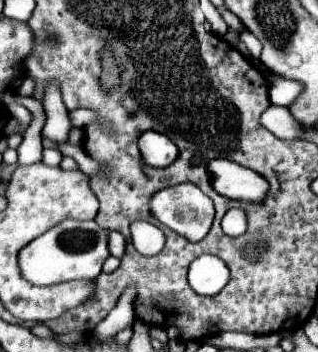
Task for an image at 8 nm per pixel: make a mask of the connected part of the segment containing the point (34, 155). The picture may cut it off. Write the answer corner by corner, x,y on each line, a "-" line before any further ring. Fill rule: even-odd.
23,97
23,105
29,109
31,113
31,123
25,129
25,135
17,153
19,153
19,161
17,165
31,165
41,161
43,157
43,145
41,145
41,129
45,123
45,113
43,113
43,105
33,99
33,97

